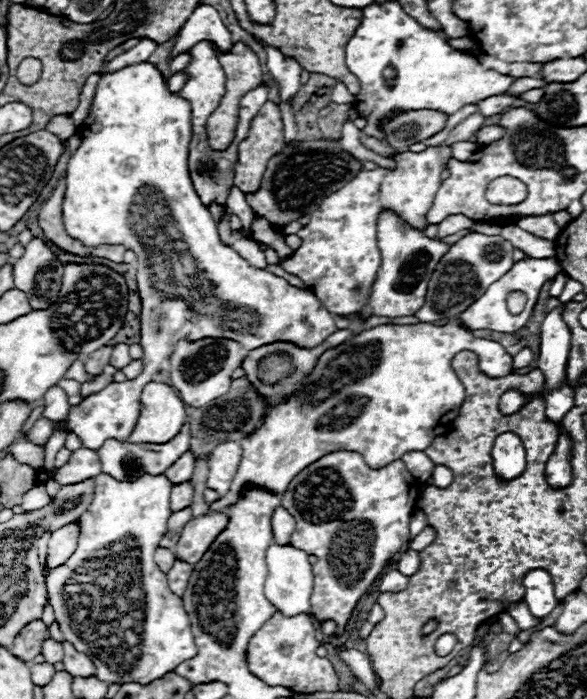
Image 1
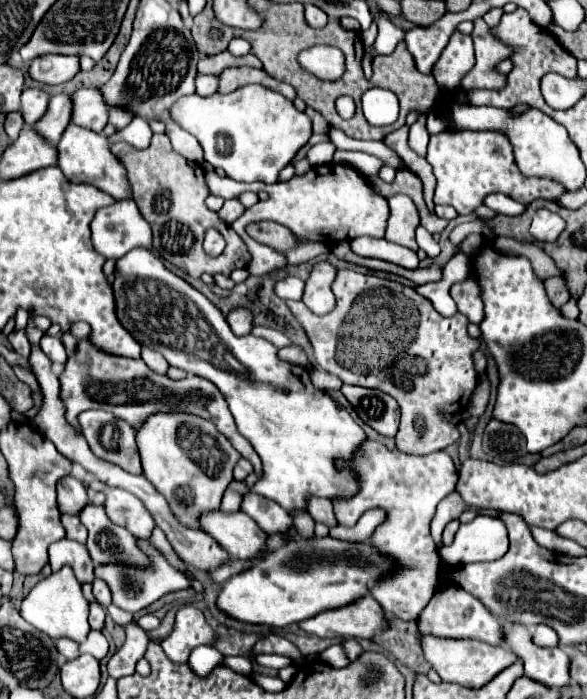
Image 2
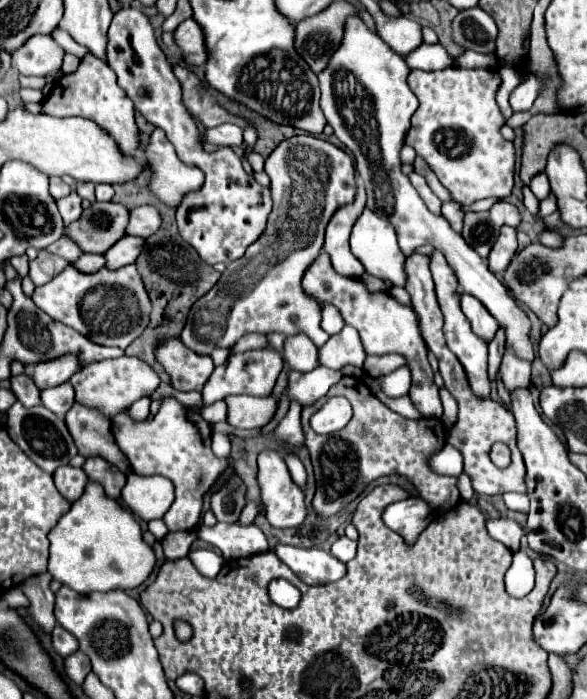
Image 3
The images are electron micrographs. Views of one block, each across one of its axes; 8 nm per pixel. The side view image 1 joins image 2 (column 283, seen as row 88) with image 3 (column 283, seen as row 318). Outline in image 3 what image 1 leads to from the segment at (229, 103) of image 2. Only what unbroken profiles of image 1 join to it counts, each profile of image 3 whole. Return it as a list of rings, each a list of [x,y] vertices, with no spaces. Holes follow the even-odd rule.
[[[302,134],[290,140],[284,140],[276,146],[276,150],[266,158],[266,174],[272,180],[270,190],[274,198],[274,210],[268,218],[268,226],[264,234],[252,246],[248,246],[242,258],[230,262],[222,278],[216,282],[216,286],[192,306],[188,322],[182,330],[184,346],[194,350],[196,354],[212,354],[214,348],[232,348],[244,334],[252,334],[252,332],[258,332],[258,334],[282,332],[286,336],[306,334],[308,338],[314,340],[316,346],[324,346],[330,338],[320,328],[320,320],[322,320],[320,304],[316,304],[314,298],[304,294],[300,280],[304,276],[304,270],[320,254],[324,244],[326,224],[336,212],[336,208],[354,200],[356,180],[354,180],[352,158],[344,150],[336,148],[326,140],[314,138],[310,134]]]

